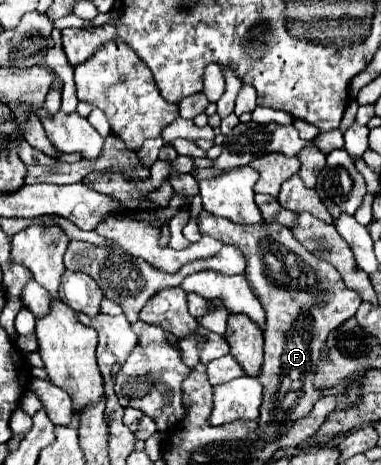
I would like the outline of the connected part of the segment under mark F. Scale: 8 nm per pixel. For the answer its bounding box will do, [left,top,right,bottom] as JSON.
[198,210,362,438]

